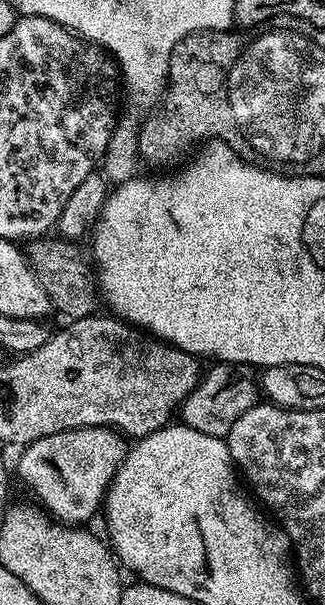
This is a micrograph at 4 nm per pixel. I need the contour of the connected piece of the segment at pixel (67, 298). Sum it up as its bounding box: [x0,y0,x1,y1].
[27,236,99,319]

